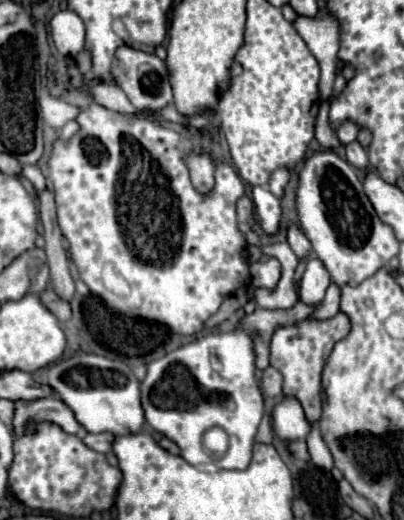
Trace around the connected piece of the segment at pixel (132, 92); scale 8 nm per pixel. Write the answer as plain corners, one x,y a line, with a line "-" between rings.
120,46
114,54
114,62
110,68
116,86
128,96
134,108
138,110
158,110
172,102
172,88
168,82
168,72
164,62
156,54
146,54
142,50

